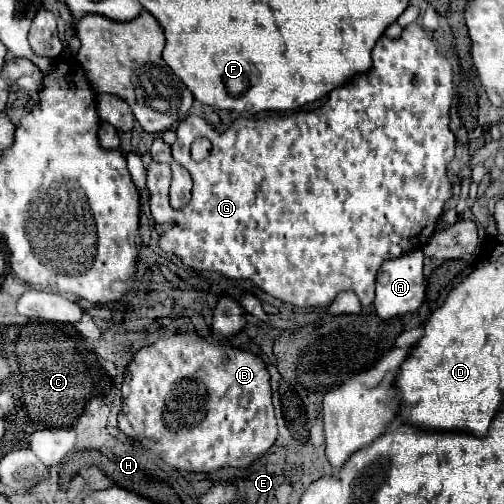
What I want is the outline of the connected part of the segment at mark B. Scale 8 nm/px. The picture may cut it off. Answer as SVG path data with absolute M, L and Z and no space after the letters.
M222 294L213 310L209 336L199 336L197 332L177 332L175 336L161 338L151 346L139 348L127 366L121 384L119 430L125 436L141 442L165 464L191 472L215 472L225 466L247 468L255 458L265 454L277 438L269 372L257 354L229 344L233 332L242 330L246 324L243 316L244 310L240 303Z

